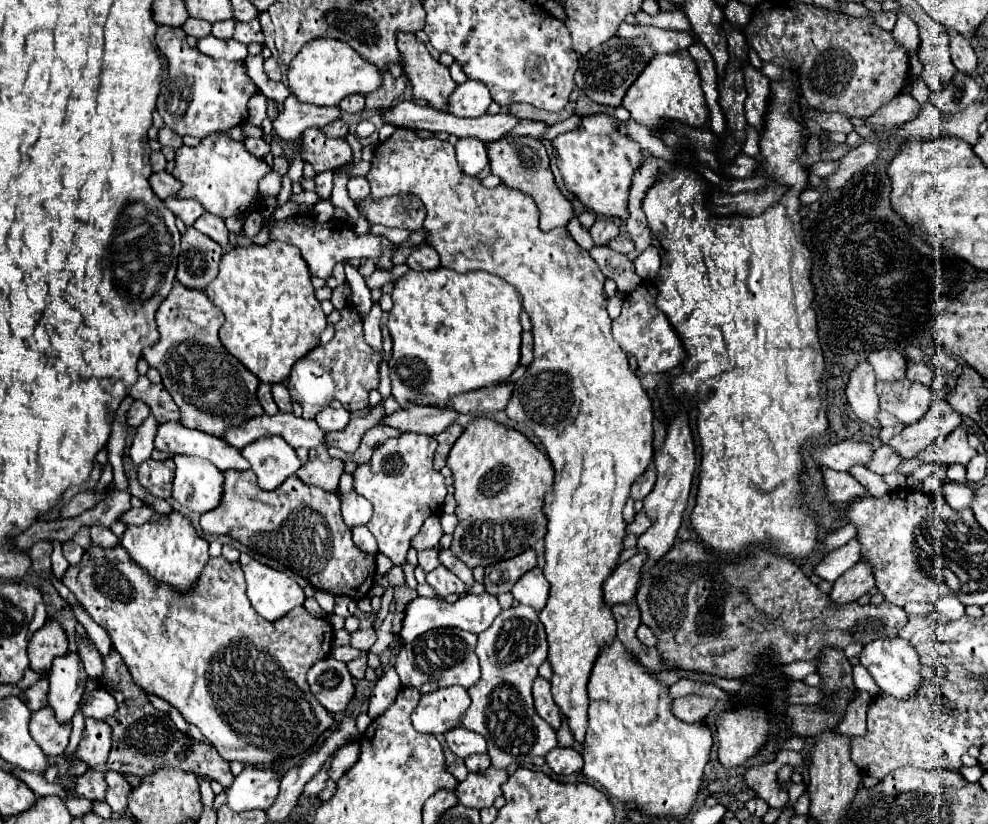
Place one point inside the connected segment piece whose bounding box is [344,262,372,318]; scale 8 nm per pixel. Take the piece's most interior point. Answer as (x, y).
(360, 294)

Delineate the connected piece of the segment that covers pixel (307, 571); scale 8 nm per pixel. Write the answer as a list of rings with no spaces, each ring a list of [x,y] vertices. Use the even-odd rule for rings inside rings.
[[[252,470],[226,472],[222,504],[202,514],[200,526],[206,534],[226,534],[250,550],[278,560],[308,580],[316,590],[360,600],[368,596],[374,584],[376,554],[366,554],[354,546],[352,532],[340,516],[338,496],[322,488],[306,486],[296,476],[290,476],[276,490],[266,492],[258,488]],[[286,520],[288,530],[280,530]]]

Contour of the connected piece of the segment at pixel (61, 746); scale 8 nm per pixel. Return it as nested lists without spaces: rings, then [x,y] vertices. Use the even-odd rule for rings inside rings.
[[[48,706],[34,712],[30,718],[30,736],[48,758],[54,758],[66,750],[70,730],[70,724],[62,728],[62,724],[54,720],[54,712],[50,712]]]

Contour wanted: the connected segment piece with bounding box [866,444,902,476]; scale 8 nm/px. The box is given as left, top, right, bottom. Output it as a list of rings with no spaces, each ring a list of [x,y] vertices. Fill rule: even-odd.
[[[882,444],[880,448],[874,450],[874,454],[872,454],[870,462],[866,464],[866,468],[872,470],[872,472],[876,472],[876,474],[880,474],[880,476],[884,476],[884,474],[894,472],[900,462],[902,462],[902,458],[894,450],[890,450],[890,448],[886,448]]]

